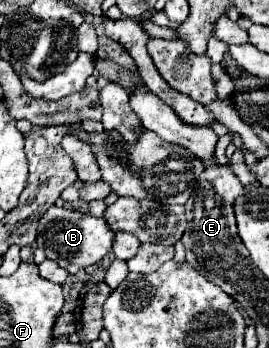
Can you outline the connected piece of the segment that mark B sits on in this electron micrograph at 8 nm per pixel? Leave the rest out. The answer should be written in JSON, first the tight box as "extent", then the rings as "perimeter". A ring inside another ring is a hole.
{"extent":[36,206,114,274],"perimeter":[[[52,206],[38,220],[36,244],[46,252],[46,258],[54,260],[60,268],[68,270],[70,274],[76,274],[78,270],[100,262],[112,248],[112,242],[114,236],[112,230],[108,230],[104,218],[94,218],[76,210],[68,212],[60,206]]]}

